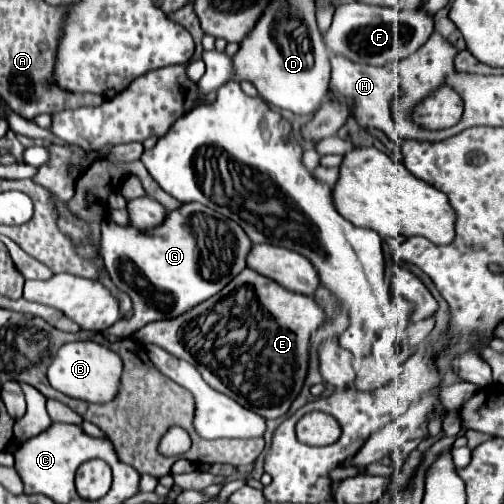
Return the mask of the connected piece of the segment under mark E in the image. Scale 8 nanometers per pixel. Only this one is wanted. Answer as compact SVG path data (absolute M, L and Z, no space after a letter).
M245 268L225 286L225 290L197 304L193 310L187 310L181 314L181 318L151 322L137 330L133 338L141 344L157 344L169 354L189 362L199 370L203 380L213 390L219 390L255 414L261 414L263 418L279 418L289 410L291 402L297 398L303 386L303 380L307 376L309 338L313 330L321 326L321 322L323 310L311 296L291 292L277 282Z

